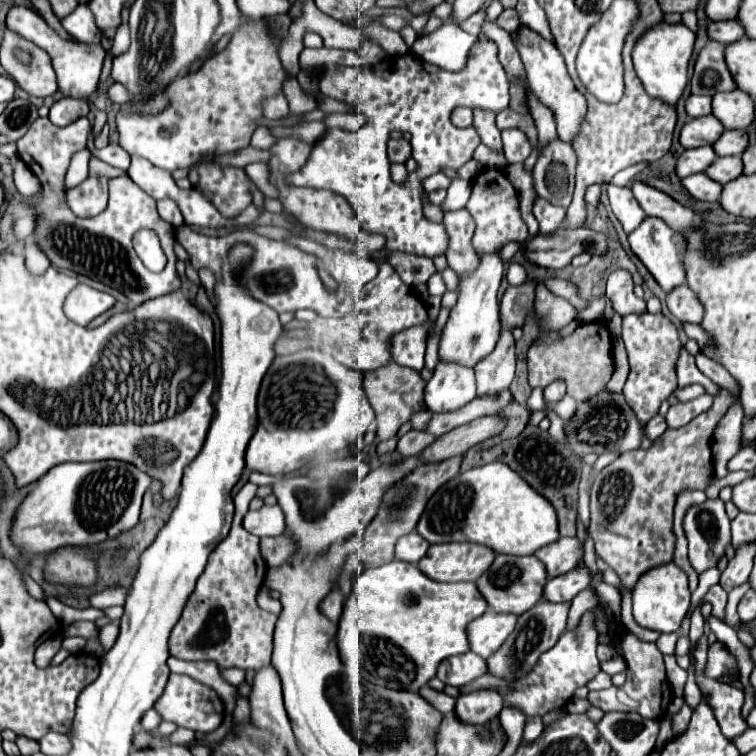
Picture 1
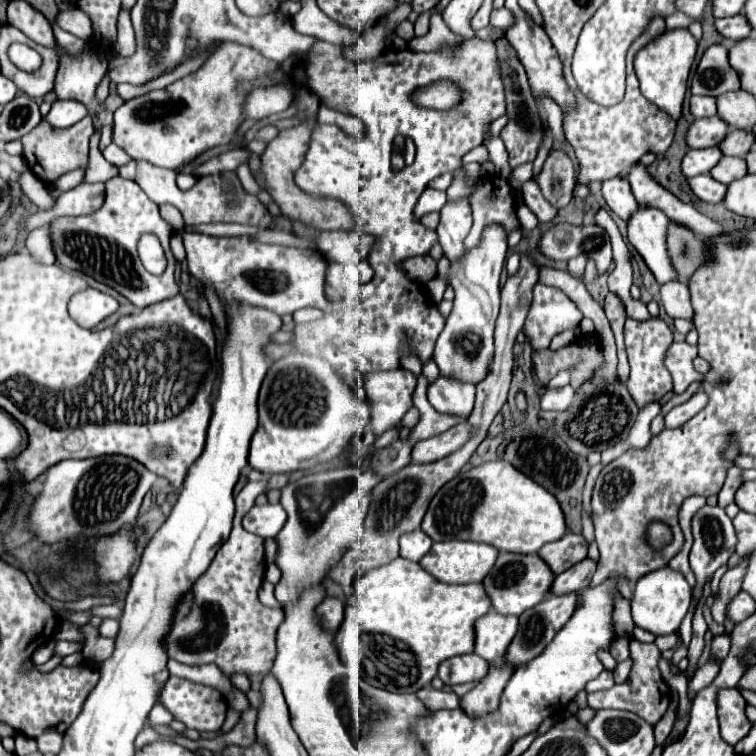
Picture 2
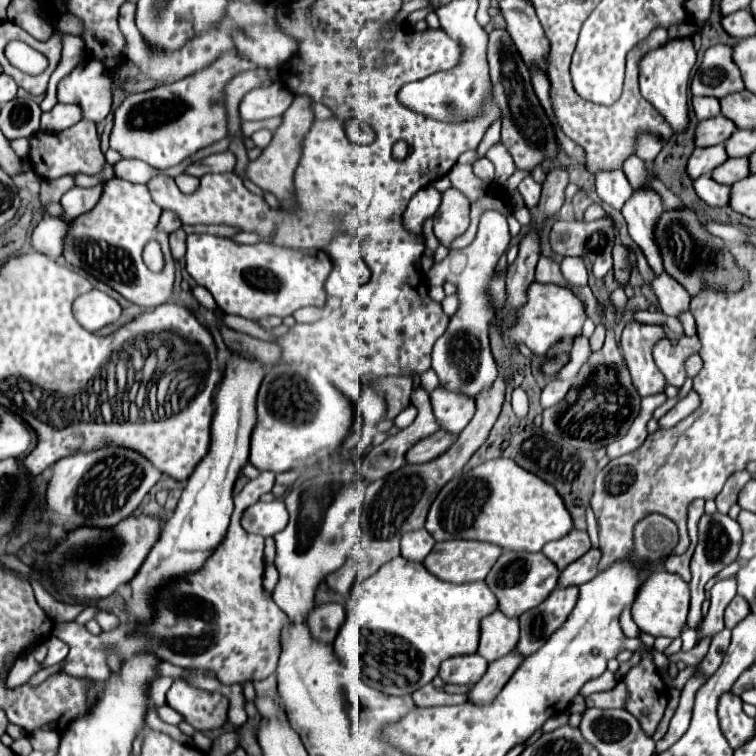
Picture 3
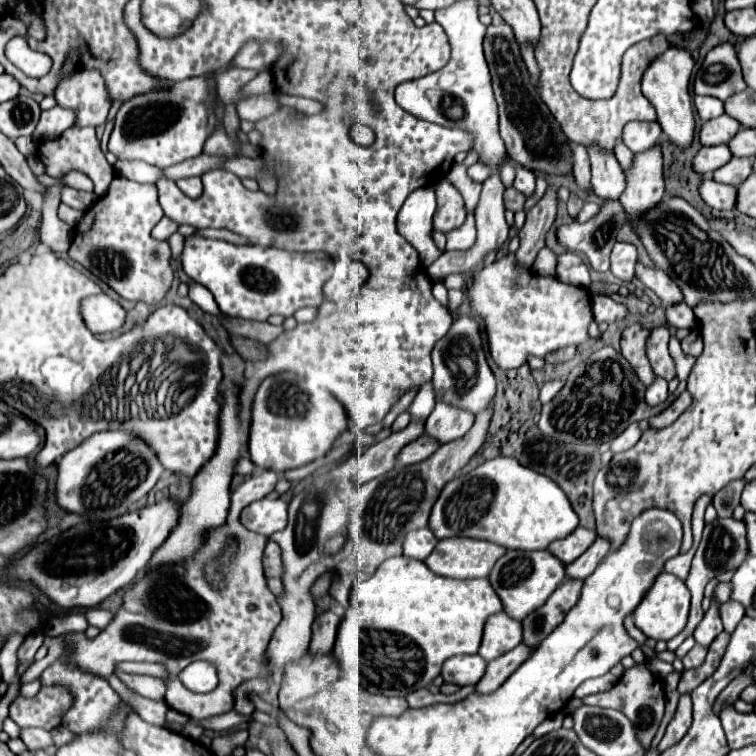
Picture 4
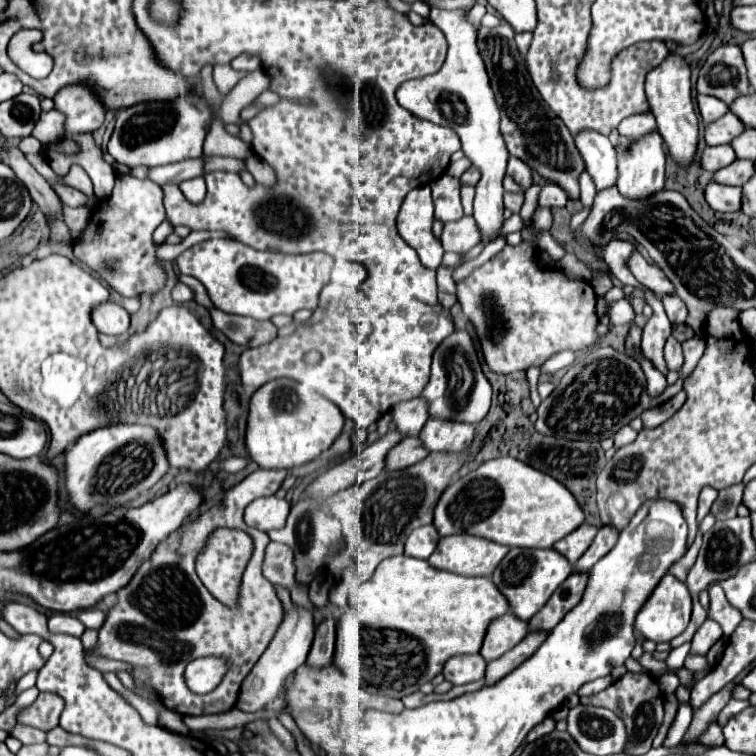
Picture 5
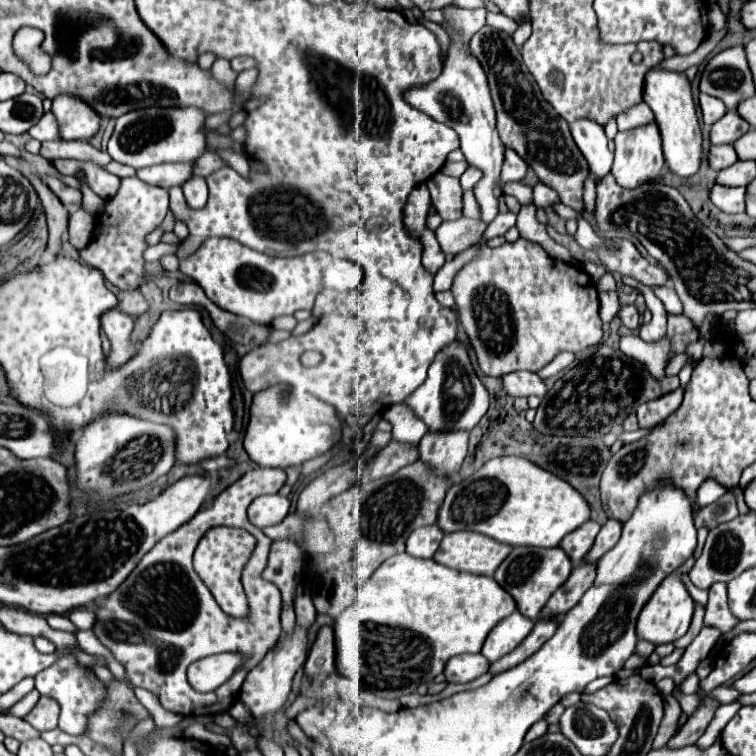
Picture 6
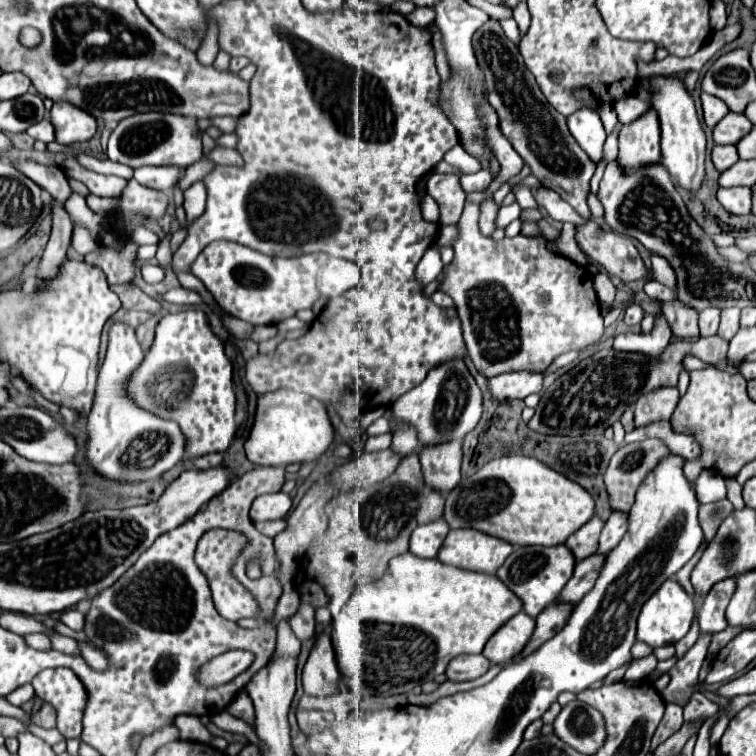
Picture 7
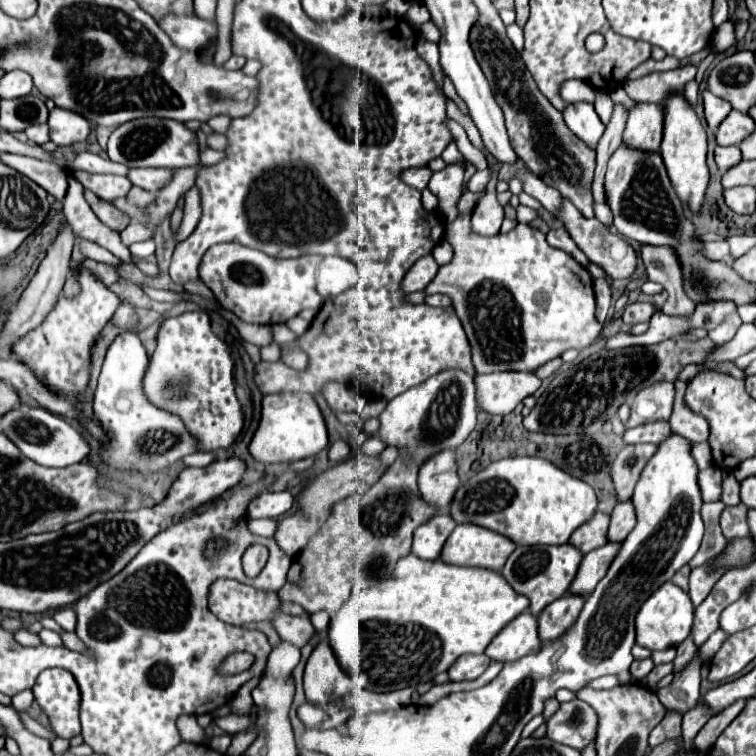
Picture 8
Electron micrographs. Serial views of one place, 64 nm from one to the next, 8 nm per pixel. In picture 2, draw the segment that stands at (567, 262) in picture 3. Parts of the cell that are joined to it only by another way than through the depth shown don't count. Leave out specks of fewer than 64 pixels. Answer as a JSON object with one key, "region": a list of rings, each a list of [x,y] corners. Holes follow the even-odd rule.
{"region":[[[576,256],[576,258],[568,260],[568,270],[576,278],[580,278],[584,274],[584,266],[586,266],[586,256]]]}

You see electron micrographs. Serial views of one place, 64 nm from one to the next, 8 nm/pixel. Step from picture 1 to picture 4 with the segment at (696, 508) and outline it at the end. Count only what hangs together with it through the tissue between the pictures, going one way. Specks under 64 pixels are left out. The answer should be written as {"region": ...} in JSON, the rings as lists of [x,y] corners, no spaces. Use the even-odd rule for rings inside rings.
{"region":[[[716,518],[714,522],[706,522],[704,524],[704,534],[702,534],[702,540],[700,540],[700,546],[694,554],[694,560],[692,560],[692,568],[690,568],[690,578],[686,580],[686,586],[690,586],[690,592],[692,592],[692,606],[690,606],[690,614],[688,614],[688,624],[686,628],[682,630],[680,636],[676,636],[672,642],[668,642],[668,650],[674,652],[686,636],[690,636],[694,632],[694,628],[700,624],[702,616],[704,616],[704,610],[702,610],[702,598],[704,598],[704,588],[706,584],[726,572],[726,570],[736,570],[748,556],[748,544],[746,544],[746,526],[742,520],[734,520],[734,518]]]}

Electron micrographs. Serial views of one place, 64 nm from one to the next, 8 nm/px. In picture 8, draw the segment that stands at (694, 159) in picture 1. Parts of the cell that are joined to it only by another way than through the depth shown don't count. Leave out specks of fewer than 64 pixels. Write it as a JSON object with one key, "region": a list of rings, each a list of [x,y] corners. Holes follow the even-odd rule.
{"region":[[[716,146],[714,160],[716,160],[718,170],[724,174],[726,170],[730,170],[732,166],[736,166],[742,160],[742,154],[740,154],[740,148],[738,146],[724,146],[724,148],[722,146]]]}

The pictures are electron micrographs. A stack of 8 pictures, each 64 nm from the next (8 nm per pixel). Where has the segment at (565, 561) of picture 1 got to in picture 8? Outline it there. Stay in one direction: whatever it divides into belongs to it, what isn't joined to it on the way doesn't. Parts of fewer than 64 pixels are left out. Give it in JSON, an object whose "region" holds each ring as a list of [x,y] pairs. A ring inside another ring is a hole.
{"region":[[[596,512],[588,524],[582,524],[574,534],[572,540],[568,540],[572,546],[576,546],[582,554],[588,554],[600,546],[606,544],[606,530],[608,530],[610,516]]]}

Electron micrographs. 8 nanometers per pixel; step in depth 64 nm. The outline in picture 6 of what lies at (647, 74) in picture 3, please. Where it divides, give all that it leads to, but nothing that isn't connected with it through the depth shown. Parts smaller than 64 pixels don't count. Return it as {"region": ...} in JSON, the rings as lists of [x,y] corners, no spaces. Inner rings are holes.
{"region":[[[650,70],[644,82],[644,102],[652,108],[656,116],[668,168],[686,178],[696,174],[702,158],[702,132],[690,92],[690,80],[686,78],[686,74],[674,70]]]}

